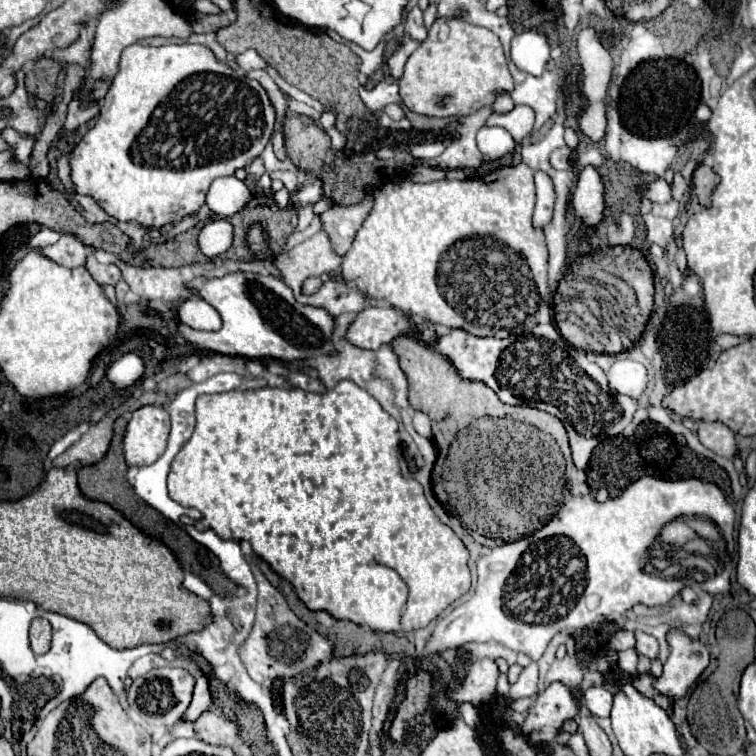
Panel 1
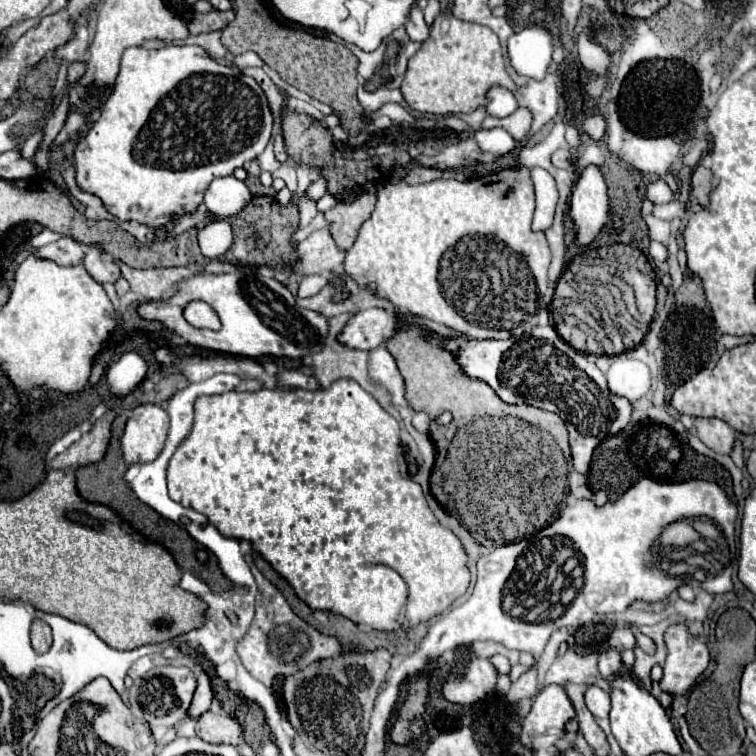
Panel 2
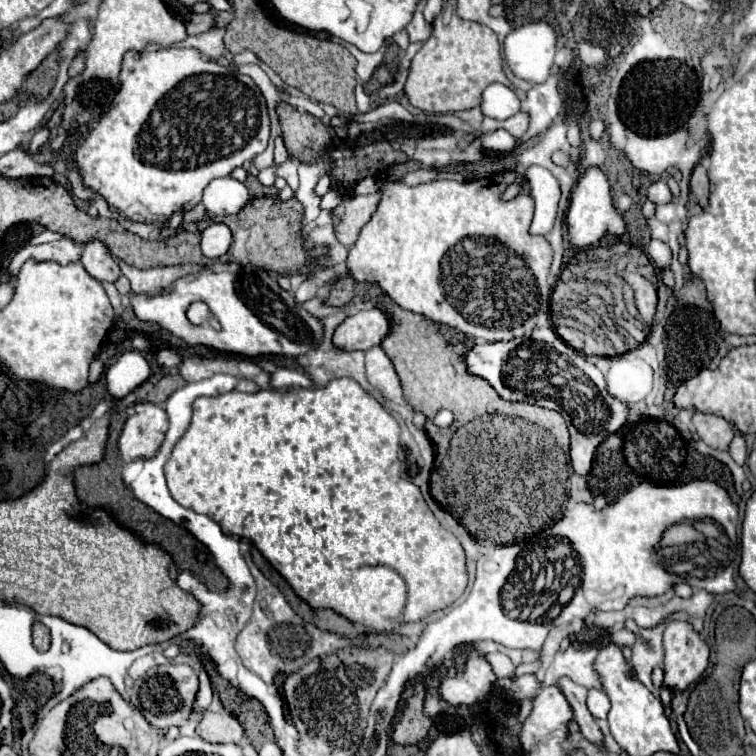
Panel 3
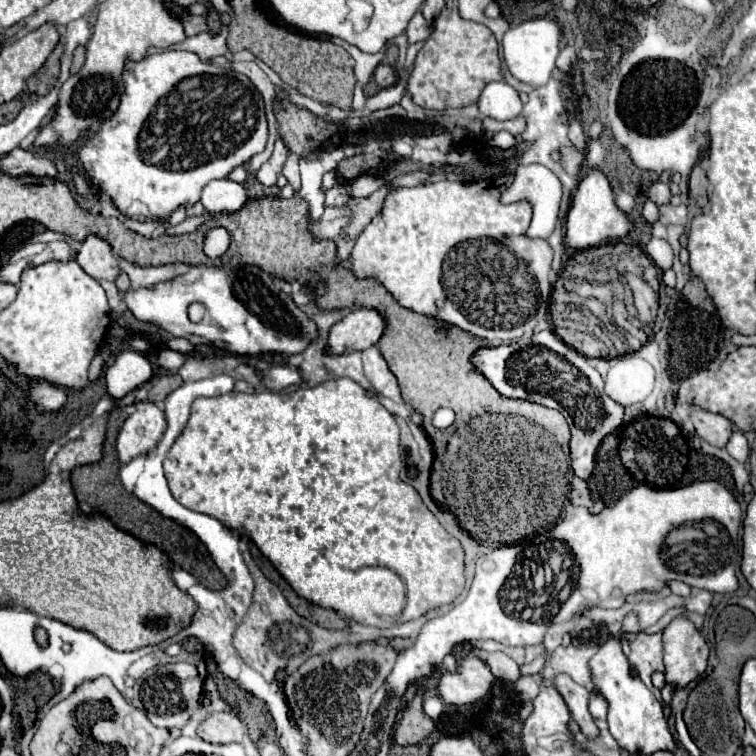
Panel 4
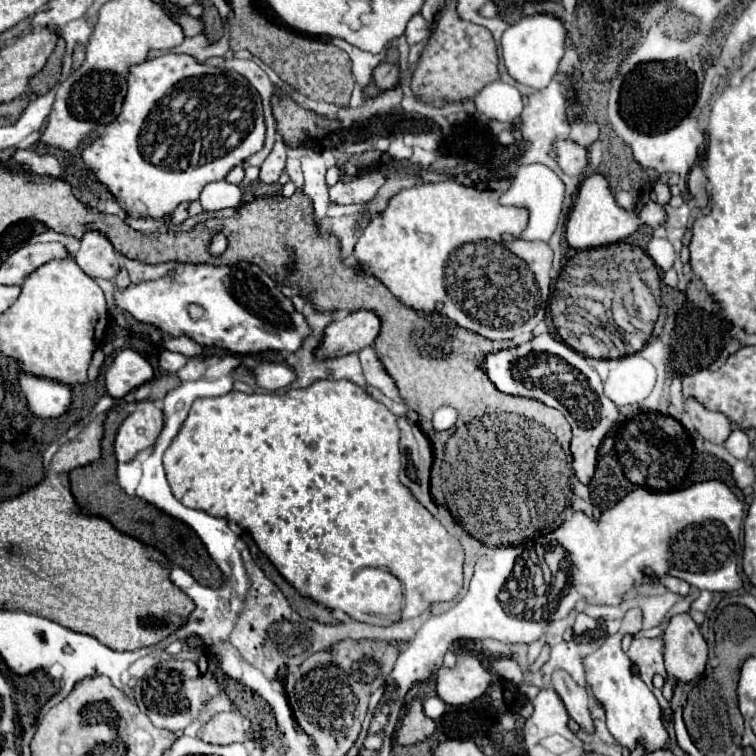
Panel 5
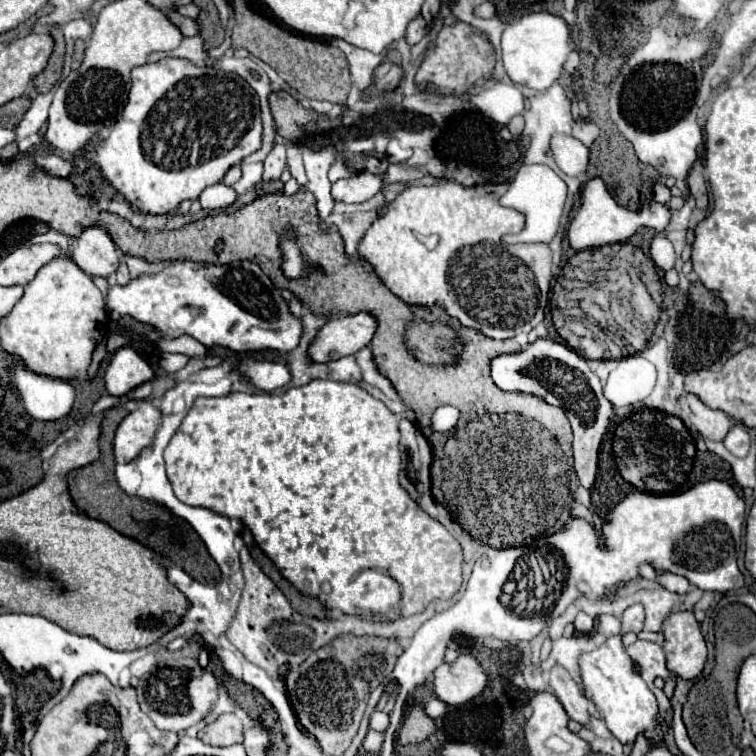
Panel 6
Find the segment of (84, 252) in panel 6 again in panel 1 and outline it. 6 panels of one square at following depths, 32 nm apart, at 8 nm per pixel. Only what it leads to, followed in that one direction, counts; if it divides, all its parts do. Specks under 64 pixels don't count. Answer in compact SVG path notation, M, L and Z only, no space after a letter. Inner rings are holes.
M90 252L88 254L88 258L86 258L86 268L88 268L88 272L92 274L92 278L98 282L98 284L116 284L122 276L120 276L120 270L118 270L118 266L114 266L114 264L100 264L98 260L96 260L96 256L94 256L94 252Z

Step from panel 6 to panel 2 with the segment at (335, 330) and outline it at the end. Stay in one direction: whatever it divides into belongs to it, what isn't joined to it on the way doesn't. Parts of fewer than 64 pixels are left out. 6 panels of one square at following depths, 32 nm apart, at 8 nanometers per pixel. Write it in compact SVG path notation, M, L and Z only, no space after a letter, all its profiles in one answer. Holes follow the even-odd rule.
M370 308L370 310L356 312L336 338L340 344L348 348L374 350L382 342L392 338L396 334L396 328L400 326L402 322L398 320L394 310Z

